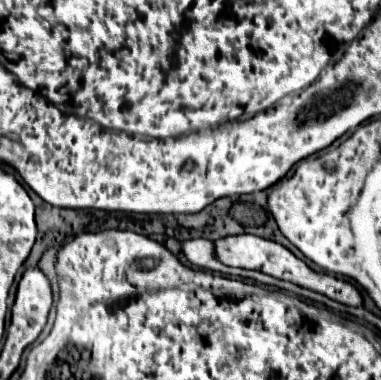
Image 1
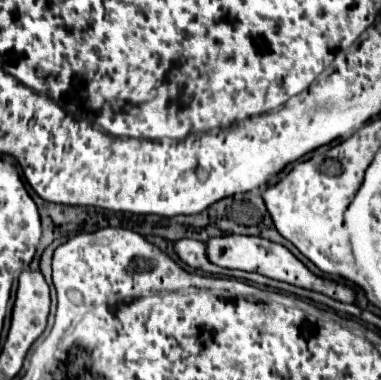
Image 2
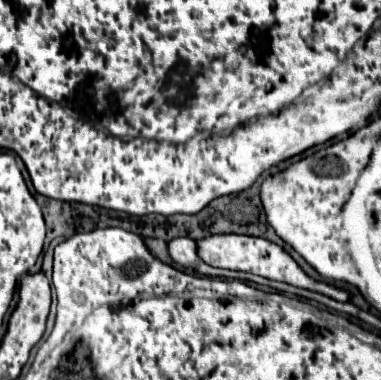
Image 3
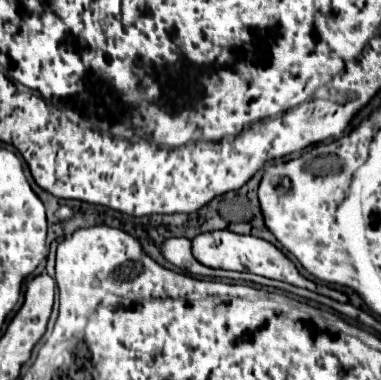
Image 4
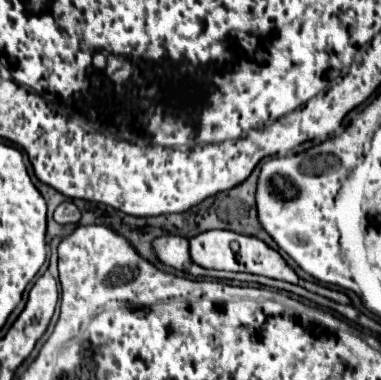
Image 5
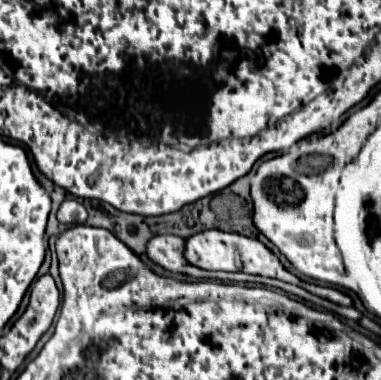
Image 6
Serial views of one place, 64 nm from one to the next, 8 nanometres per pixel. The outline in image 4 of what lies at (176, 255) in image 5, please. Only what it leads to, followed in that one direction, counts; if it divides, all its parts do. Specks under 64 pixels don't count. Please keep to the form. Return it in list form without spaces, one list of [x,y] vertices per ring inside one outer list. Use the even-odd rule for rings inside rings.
[[[168,238],[162,246],[162,252],[166,256],[166,260],[170,260],[174,266],[182,268],[182,270],[188,270],[190,274],[194,276],[210,276],[210,278],[228,278],[228,280],[242,280],[242,282],[254,282],[254,284],[262,284],[262,286],[272,286],[272,288],[280,288],[284,292],[292,292],[292,294],[298,294],[302,298],[310,298],[310,300],[316,300],[324,306],[330,306],[334,308],[336,312],[348,316],[348,318],[356,318],[358,316],[358,308],[354,308],[352,304],[342,304],[342,302],[336,302],[332,298],[326,298],[322,294],[316,294],[316,292],[310,292],[310,290],[302,290],[298,286],[290,286],[286,282],[278,282],[278,280],[270,280],[270,278],[260,278],[256,274],[250,274],[250,272],[228,272],[228,270],[214,270],[214,268],[208,268],[204,264],[200,264],[194,256],[192,256],[192,242],[188,238]]]

